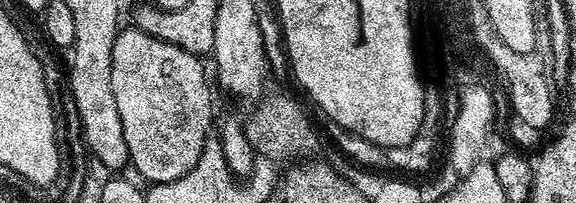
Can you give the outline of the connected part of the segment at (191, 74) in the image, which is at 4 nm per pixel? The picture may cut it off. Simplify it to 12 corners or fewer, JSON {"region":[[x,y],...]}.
{"region":[[134,28],[113,44],[130,165],[181,179],[211,130],[200,55]]}

